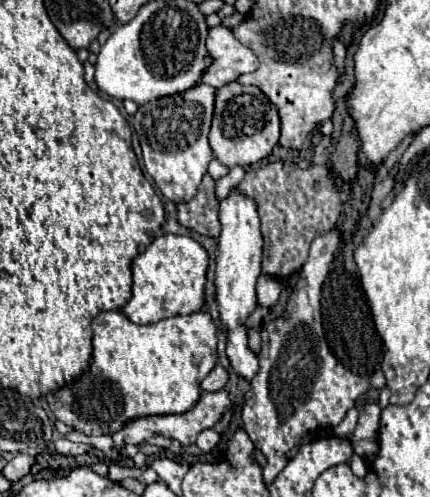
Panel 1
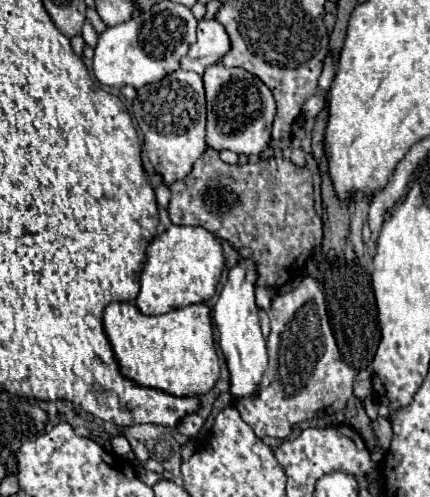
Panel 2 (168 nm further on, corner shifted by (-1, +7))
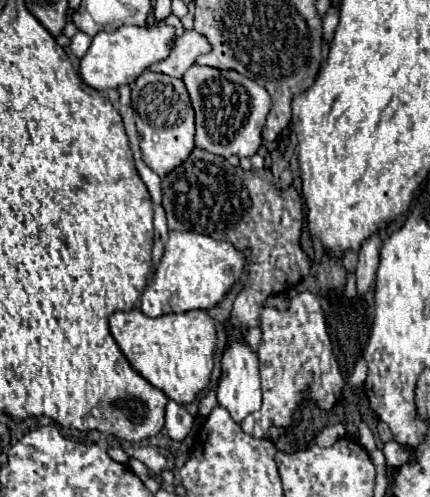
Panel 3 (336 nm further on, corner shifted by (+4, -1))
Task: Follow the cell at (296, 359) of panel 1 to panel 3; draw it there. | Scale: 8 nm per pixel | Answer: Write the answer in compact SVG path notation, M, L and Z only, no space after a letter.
M302 292L294 296L288 310L284 312L273 307L263 307L260 320L262 340L256 354L260 362L258 368L262 380L262 406L240 426L244 432L256 438L266 438L270 426L284 426L288 424L288 420L292 420L292 412L296 412L298 404L306 398L304 392L308 392L308 398L316 404L330 408L340 398L344 380L332 354L332 344L326 332L320 302L314 294Z

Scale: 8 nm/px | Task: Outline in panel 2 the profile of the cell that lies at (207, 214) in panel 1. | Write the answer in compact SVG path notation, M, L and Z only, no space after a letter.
M207 148L207 152L193 164L193 172L185 176L185 180L171 184L171 200L167 212L173 224L201 226L211 234L231 242L241 250L241 256L253 258L257 262L259 286L283 286L285 282L301 274L307 256L323 240L323 220L317 216L313 200L313 176L307 166L295 166L291 160L283 158L231 166L221 162L217 150Z

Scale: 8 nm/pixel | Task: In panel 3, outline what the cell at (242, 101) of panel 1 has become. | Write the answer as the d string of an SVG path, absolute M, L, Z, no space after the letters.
M192 64L184 72L182 82L190 94L190 102L196 114L194 144L198 148L224 158L244 158L258 152L262 142L260 132L270 112L270 96L262 86L234 70L216 70L200 64Z

